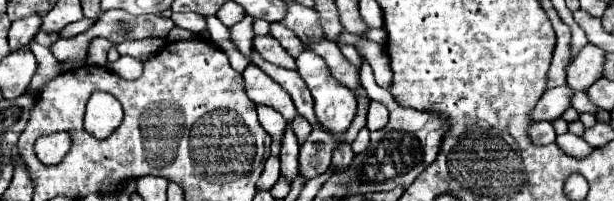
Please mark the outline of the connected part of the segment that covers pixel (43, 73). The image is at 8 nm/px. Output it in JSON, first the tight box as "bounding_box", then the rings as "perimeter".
{"bounding_box":[29,41,59,93],"perimeter":[[[33,41],[29,47],[31,47],[33,55],[37,57],[37,71],[35,71],[35,77],[31,79],[29,89],[35,91],[35,93],[41,93],[43,85],[45,85],[51,77],[55,77],[55,75],[59,73],[59,69],[55,69],[55,65],[59,65],[59,61],[53,57],[53,53],[51,53],[47,47],[37,45],[35,41]]]}

